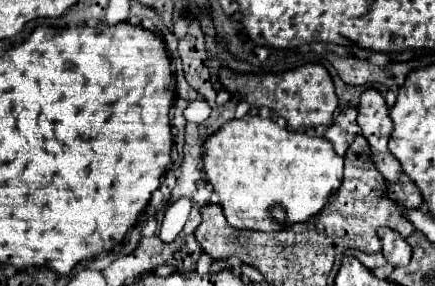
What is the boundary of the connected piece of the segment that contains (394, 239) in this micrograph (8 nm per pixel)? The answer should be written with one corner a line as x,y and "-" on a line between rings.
379,227
377,235
383,243
381,253
389,263
407,265
411,261
411,245
407,245
407,241
399,233
395,233
393,229
387,229
387,227

